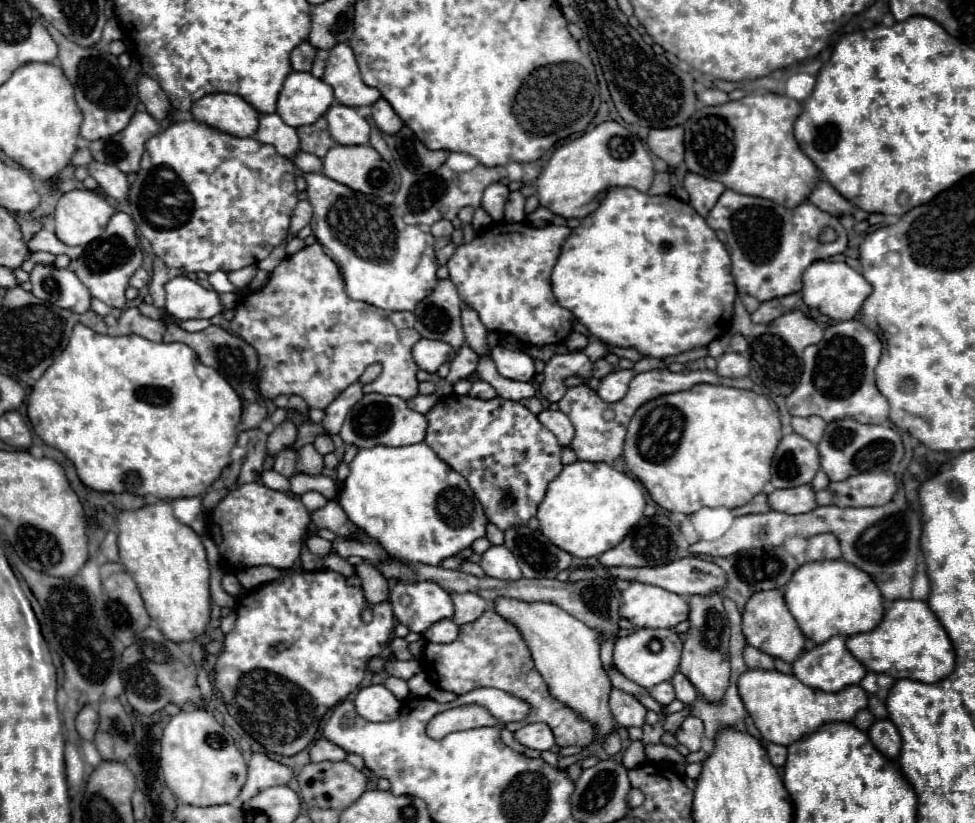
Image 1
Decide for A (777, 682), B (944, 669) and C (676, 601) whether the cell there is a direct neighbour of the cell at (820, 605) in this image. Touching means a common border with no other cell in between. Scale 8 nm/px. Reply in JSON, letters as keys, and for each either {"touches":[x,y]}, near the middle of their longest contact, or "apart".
{"A":"apart","B":{"touches":[871,629]},"C":"apart"}

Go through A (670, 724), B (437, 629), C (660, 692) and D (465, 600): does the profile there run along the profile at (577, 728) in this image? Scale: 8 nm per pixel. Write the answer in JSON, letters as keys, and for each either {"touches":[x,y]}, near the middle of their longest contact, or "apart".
{"A":"apart","B":{"touches":[446,642]},"C":"apart","D":{"touches":[476,619]}}

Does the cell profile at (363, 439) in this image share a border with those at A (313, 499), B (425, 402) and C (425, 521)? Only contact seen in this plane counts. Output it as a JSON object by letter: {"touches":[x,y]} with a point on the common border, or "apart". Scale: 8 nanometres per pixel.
{"A":"apart","B":{"touches":[413,409]},"C":{"touches":[391,446]}}

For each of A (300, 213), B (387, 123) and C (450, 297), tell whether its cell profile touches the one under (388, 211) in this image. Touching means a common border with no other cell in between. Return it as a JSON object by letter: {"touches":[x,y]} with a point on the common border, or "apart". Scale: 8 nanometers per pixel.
{"A":{"touches":[312,210]},"B":"apart","C":{"touches":[426,296]}}

